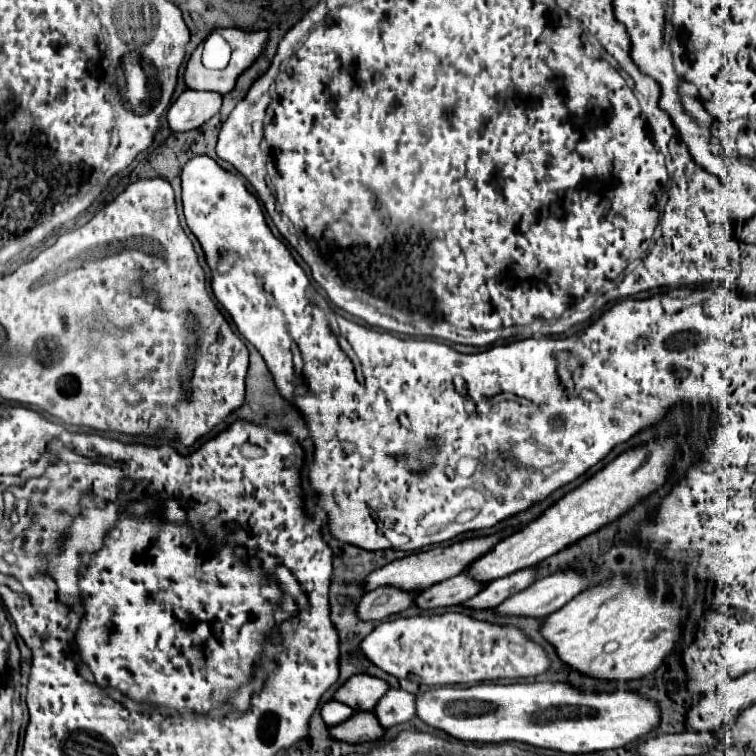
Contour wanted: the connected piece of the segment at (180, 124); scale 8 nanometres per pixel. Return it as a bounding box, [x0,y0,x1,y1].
[166,92,220,132]

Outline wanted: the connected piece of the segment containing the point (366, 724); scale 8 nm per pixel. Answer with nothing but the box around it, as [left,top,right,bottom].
[328,712,382,744]

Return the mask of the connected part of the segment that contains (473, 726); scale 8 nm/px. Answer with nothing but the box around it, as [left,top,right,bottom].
[416,682,660,754]

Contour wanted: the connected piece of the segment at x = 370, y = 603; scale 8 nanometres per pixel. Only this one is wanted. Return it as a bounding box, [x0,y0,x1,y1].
[356,588,416,622]

